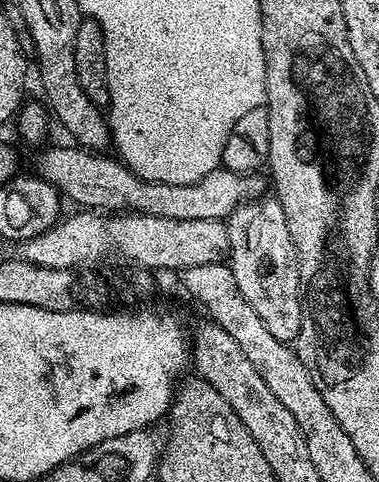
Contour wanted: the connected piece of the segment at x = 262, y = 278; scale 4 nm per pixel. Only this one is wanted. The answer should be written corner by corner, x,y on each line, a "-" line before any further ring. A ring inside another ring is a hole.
276,198
266,199
249,200
228,217
228,263
232,274
236,274
240,294
244,294
244,298
248,298
248,306
260,314
260,322
264,322
276,338
294,342
300,334
302,317
298,255
280,202

